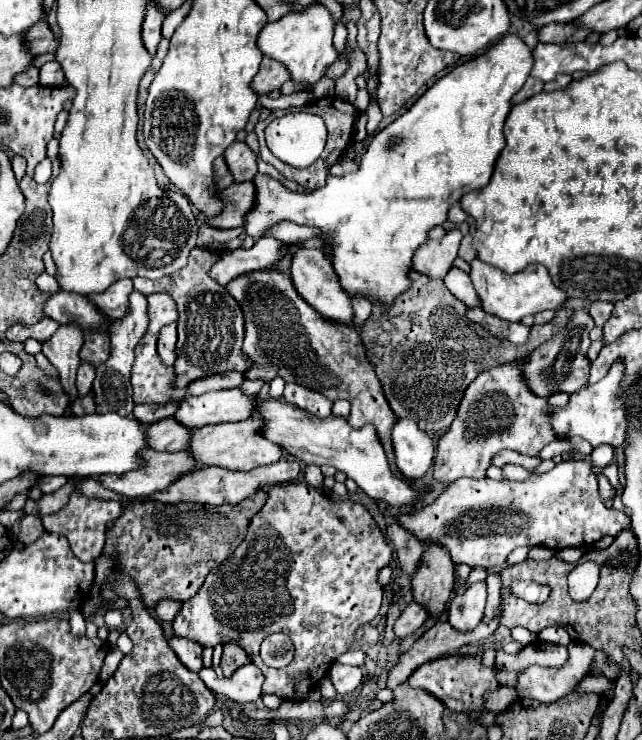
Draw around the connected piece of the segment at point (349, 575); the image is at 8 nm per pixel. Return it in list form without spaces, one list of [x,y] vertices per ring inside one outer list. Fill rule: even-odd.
[[[276,484],[268,490],[266,504],[252,518],[242,544],[224,564],[210,570],[200,592],[182,604],[182,610],[172,620],[172,628],[176,636],[198,640],[198,644],[210,648],[228,642],[238,644],[246,650],[252,664],[264,672],[264,694],[278,694],[284,700],[304,700],[308,690],[328,674],[332,662],[350,650],[354,632],[376,618],[384,594],[382,584],[378,584],[378,572],[390,560],[392,548],[362,504],[332,500],[312,486]],[[272,632],[292,636],[296,654],[286,668],[270,668],[258,654],[260,642]]]

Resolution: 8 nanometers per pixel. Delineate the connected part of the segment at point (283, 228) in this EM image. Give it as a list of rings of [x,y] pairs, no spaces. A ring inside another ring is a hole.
[[[282,220],[274,226],[270,226],[264,236],[270,236],[270,238],[276,238],[276,240],[282,240],[282,242],[296,242],[296,240],[306,240],[306,238],[312,238],[312,236],[320,236],[320,230],[314,230],[314,228],[308,228],[308,226],[296,226],[294,222],[288,222],[288,220]]]

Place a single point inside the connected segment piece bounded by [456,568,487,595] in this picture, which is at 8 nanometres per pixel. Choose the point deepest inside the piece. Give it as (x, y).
(477, 574)

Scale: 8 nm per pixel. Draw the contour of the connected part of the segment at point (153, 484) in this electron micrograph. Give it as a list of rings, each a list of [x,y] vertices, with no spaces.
[[[142,450],[140,458],[144,460],[140,468],[126,472],[124,476],[102,474],[98,482],[116,494],[122,494],[126,498],[136,498],[164,490],[168,488],[168,484],[172,484],[172,480],[184,476],[184,472],[200,468],[198,464],[192,464],[192,460],[188,460],[188,452],[184,450],[180,452]]]

